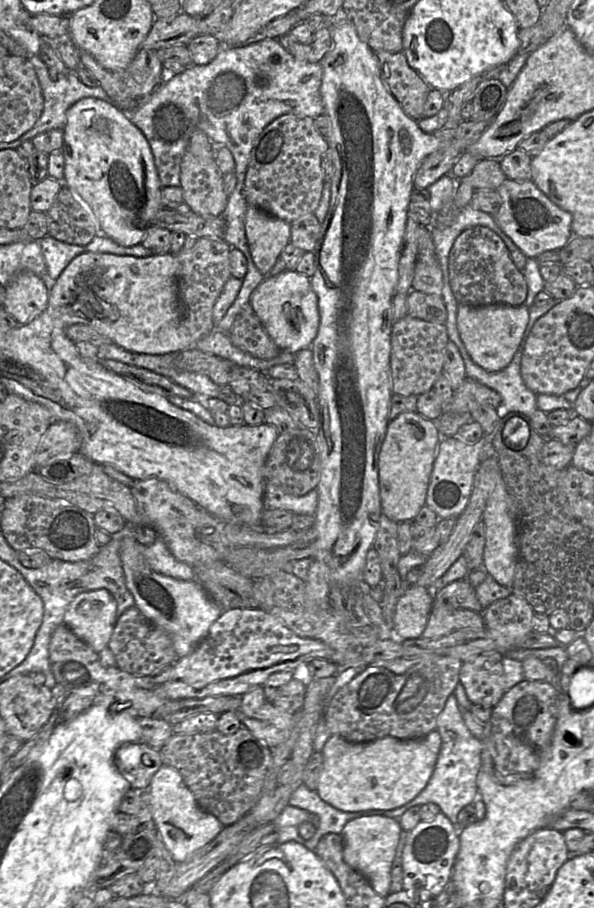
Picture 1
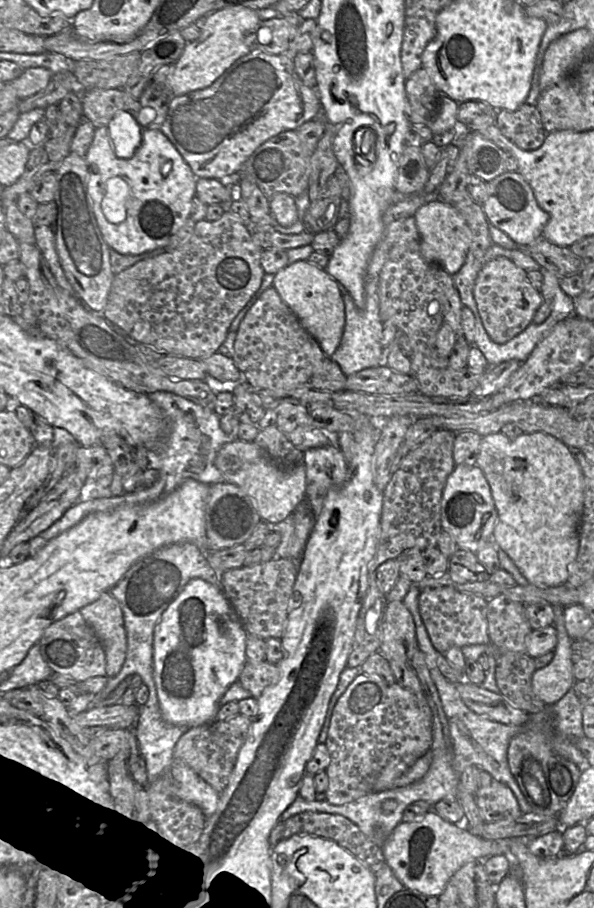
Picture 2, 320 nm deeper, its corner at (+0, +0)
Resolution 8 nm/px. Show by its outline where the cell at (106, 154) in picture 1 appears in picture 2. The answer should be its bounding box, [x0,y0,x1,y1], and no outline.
[84,126,196,255]

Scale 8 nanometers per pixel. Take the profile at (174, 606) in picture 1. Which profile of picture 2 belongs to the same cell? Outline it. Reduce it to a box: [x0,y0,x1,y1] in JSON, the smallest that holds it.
[153,579,246,728]

